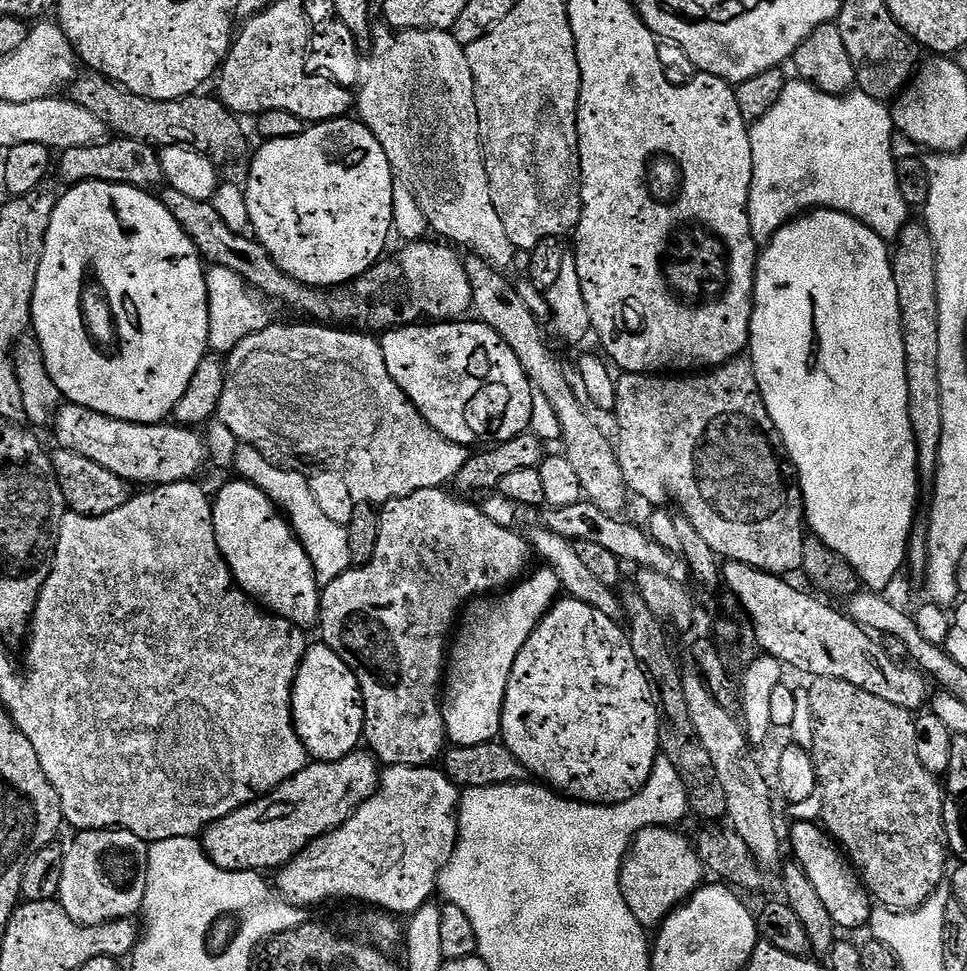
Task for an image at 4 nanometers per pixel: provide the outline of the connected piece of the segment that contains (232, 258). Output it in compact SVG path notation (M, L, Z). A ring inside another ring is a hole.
M165 187L158 199L164 203L166 210L170 210L170 214L174 214L174 222L178 222L182 230L186 230L199 250L201 260L218 268L234 270L234 274L243 278L245 284L251 284L269 301L277 300L278 303L301 312L304 315L301 317L328 326L344 324L340 326L355 326L360 330L380 334L399 324L415 324L421 318L428 322L455 322L473 311L470 280L464 269L465 261L456 257L457 249L447 243L408 242L393 260L381 259L359 280L353 280L350 287L340 286L335 290L312 288L309 284L290 278L290 274L279 268L274 258L270 258L266 249L251 235L230 230L222 222L222 217L211 200L190 198L170 187Z

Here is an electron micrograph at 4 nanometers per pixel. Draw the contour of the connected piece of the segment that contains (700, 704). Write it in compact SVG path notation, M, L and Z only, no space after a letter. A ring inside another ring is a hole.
M685 675L684 693L686 694L686 710L690 710L690 718L694 722L696 736L706 750L706 754L710 754L710 762L714 762L714 770L718 774L718 782L722 782L722 790L726 790L727 823L736 831L738 838L742 838L742 842L746 842L750 854L760 863L761 868L771 870L771 868L777 867L776 869L779 869L782 859L780 860L780 832L776 829L776 812L772 809L774 788L773 785L772 788L768 785L768 780L764 777L759 762L752 757L753 749L749 745L748 734L743 723L737 717L736 720L732 717L733 713L724 707L718 699L717 693L706 683L703 675Z

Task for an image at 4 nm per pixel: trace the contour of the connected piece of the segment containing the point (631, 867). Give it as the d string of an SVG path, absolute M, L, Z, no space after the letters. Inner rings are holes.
M648 826L643 832L637 832L624 857L624 871L622 883L624 897L635 916L643 917L644 895L656 896L656 904L663 910L671 909L679 905L682 898L687 898L701 887L706 869L700 857L696 855L695 847L687 840L679 836L676 830L668 826Z

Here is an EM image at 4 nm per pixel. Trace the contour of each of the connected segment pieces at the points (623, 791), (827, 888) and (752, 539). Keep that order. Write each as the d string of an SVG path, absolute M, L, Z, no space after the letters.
M571 598L557 599L548 609L546 615L540 617L540 623L533 627L530 638L517 651L516 661L508 673L508 689L502 698L500 710L500 736L502 743L511 750L514 758L522 762L522 766L533 777L539 778L547 787L563 794L569 800L579 800L585 804L606 804L619 806L624 800L631 800L637 792L644 789L645 782L652 776L652 765L657 759L658 749L662 744L662 713L654 699L651 684L644 667L634 658L634 650L628 641L627 631L611 616L602 614L602 610L594 610L594 606L586 606L586 602L578 602Z
M804 820L792 828L792 852L795 863L800 865L804 877L810 882L814 894L826 906L830 918L837 929L863 929L871 921L874 901L860 878L860 873L852 867L847 856L838 847L835 840L819 823L811 824Z
M737 358L728 361L727 364L721 364L718 368L713 368L711 370L705 371L703 373L705 376L688 376L685 380L663 380L665 377L660 374L641 374L638 372L629 372L627 374L621 375L616 381L616 410L614 413L614 419L616 419L616 428L620 431L620 441L615 441L615 449L617 460L620 463L622 474L624 475L625 482L628 483L629 489L633 493L640 492L643 488L656 488L661 484L674 499L680 503L679 511L686 518L690 518L690 522L694 526L694 530L698 530L698 534L702 534L702 538L706 538L707 544L710 545L710 550L714 550L716 555L723 558L725 561L733 560L734 562L746 562L746 566L754 566L758 570L763 572L772 572L776 576L787 577L788 572L797 571L798 568L798 558L802 554L804 549L804 541L806 539L806 521L804 518L804 496L800 493L800 482L793 469L791 460L788 459L788 453L784 451L784 443L780 437L780 431L774 426L774 422L770 418L770 414L766 410L764 405L764 399L760 393L760 387L756 381L756 371L752 365L751 359L748 358Z

